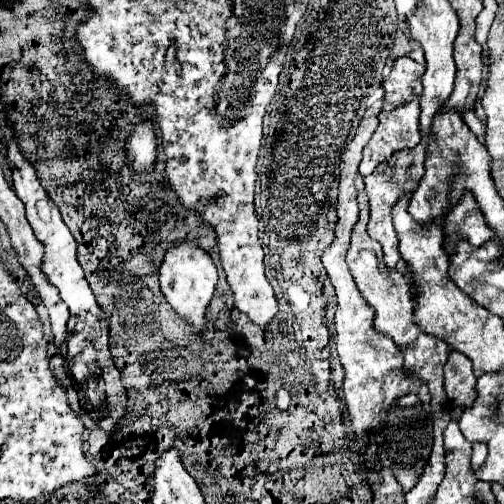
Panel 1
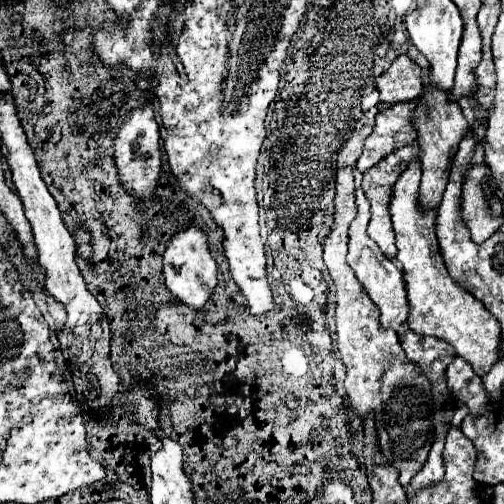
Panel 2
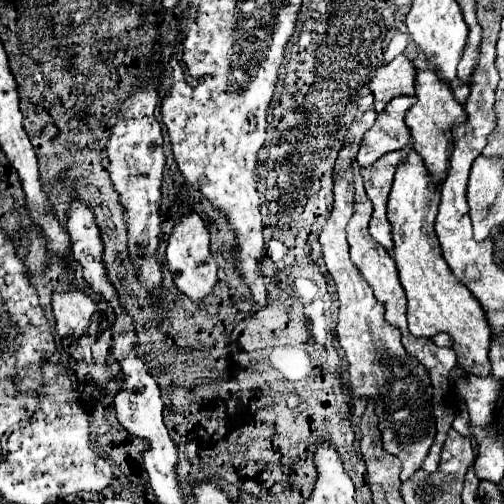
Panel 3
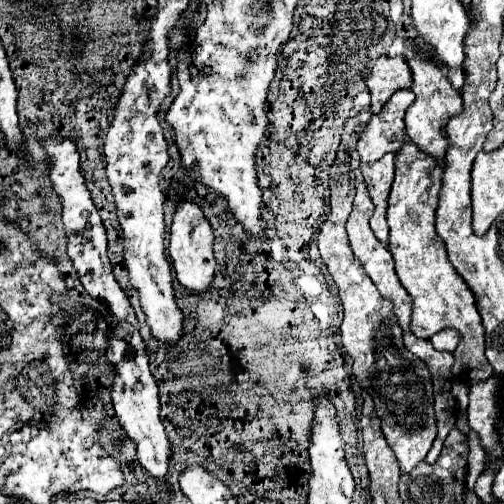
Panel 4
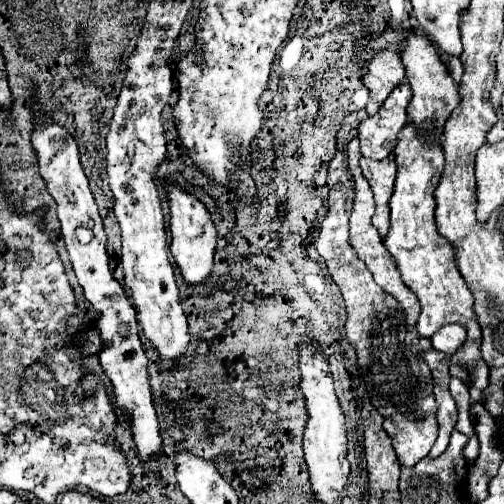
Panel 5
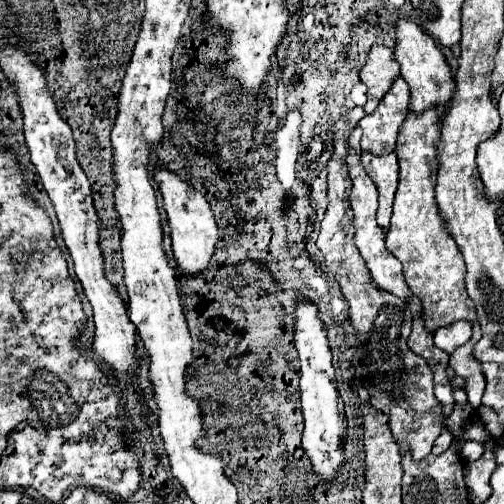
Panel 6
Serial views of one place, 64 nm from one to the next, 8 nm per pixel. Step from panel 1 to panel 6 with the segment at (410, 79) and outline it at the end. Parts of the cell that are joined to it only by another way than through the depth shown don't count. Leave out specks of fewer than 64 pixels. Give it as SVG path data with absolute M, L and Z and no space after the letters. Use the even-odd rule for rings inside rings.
M374 46L368 54L364 68L360 70L360 80L368 86L368 102L364 106L366 114L372 114L380 98L392 88L394 80L400 76L400 64L394 58L394 50L386 46Z

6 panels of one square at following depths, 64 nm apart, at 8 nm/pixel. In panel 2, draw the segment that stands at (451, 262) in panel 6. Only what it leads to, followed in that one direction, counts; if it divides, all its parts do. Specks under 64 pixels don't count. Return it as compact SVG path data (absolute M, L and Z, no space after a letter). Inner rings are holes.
M412 162L408 170L398 178L390 202L390 216L398 248L396 260L402 264L410 302L408 324L418 334L436 336L450 342L456 354L468 360L468 364L472 364L478 376L484 376L502 356L500 324L472 294L464 292L464 288L454 284L454 280L450 278L442 260L442 252L438 248L436 212L420 212L416 208L420 176L420 162Z

